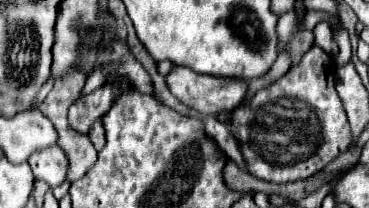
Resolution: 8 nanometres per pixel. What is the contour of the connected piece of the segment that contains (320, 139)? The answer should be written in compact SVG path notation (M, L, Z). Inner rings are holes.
M314 45L308 53L302 55L298 65L292 67L284 77L280 77L270 87L258 91L252 99L240 105L232 117L232 137L236 139L240 153L248 171L262 181L270 183L288 183L296 181L292 177L308 179L314 173L322 171L330 161L334 161L340 153L344 153L352 145L350 123L342 105L342 99L336 91L336 75L334 75L334 61L324 49Z

